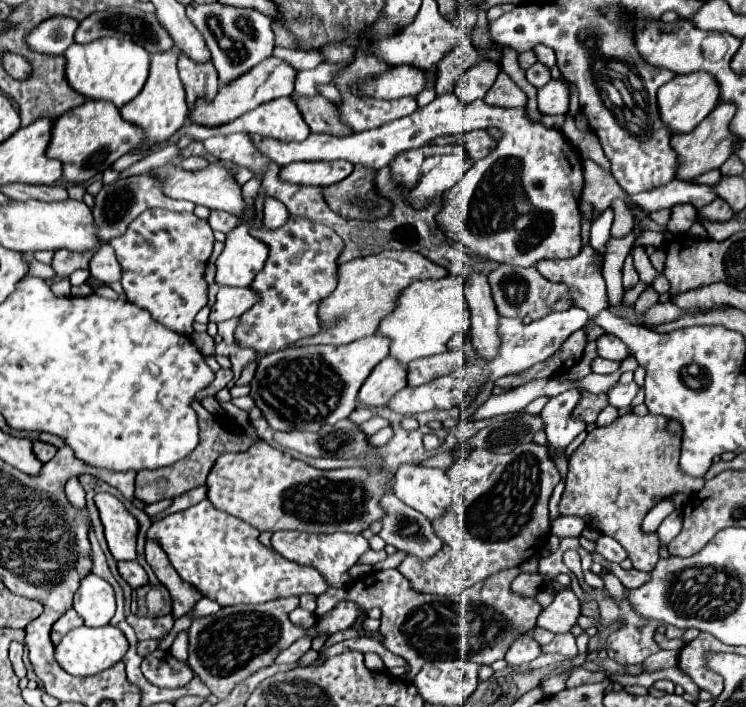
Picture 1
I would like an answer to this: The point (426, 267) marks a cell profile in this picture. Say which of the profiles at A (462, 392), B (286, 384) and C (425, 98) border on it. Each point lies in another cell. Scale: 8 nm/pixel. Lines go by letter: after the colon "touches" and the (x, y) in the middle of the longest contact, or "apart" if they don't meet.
A: apart
B: touches (334, 344)
C: apart

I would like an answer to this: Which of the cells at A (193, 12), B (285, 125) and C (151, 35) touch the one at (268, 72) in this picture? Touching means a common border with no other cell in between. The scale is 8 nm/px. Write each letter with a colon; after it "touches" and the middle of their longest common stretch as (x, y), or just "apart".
A: touches (245, 72)
B: touches (252, 109)
C: apart

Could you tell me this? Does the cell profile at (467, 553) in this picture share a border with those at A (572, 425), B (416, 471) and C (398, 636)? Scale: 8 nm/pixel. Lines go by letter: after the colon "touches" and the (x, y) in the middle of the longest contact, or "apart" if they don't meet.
A: touches (548, 452)
B: touches (450, 496)
C: touches (453, 594)

